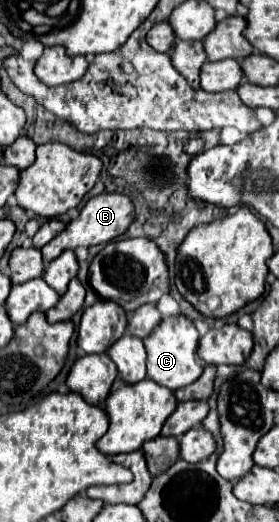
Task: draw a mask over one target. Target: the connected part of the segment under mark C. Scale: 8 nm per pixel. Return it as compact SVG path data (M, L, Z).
M174 316L174 318L162 318L162 322L146 336L146 378L154 380L160 386L166 386L170 390L184 388L192 382L196 382L202 374L202 362L198 362L198 340L200 334L194 328L192 320L186 316Z

